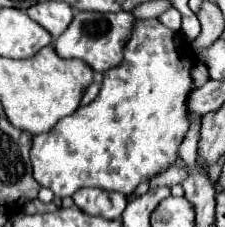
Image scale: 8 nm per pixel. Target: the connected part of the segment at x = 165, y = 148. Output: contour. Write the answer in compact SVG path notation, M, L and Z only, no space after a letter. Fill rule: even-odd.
M139 19L135 23L135 35L123 49L123 63L103 73L97 99L91 105L79 107L73 115L63 117L49 133L33 137L29 155L35 181L51 189L55 197L73 195L79 187L99 187L129 195L139 183L169 169L179 159L179 145L193 121L187 101L193 91L191 69L195 67L195 57L185 53L187 43L177 31L171 31L159 19Z

